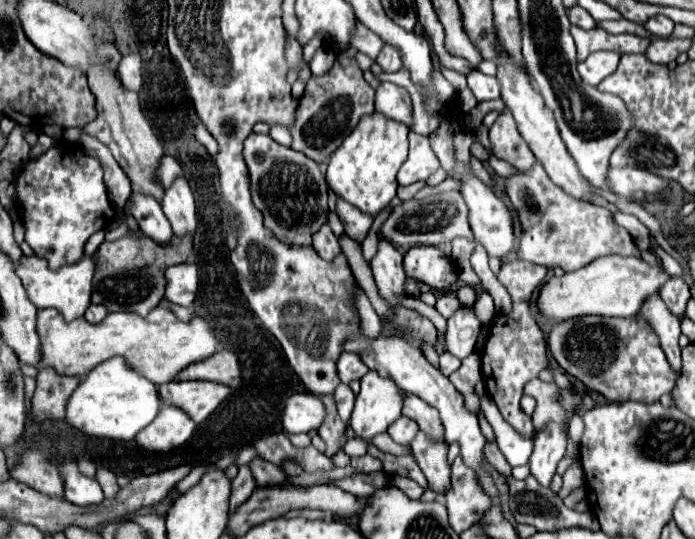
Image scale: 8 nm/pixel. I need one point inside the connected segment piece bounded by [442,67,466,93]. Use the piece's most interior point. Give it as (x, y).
(458, 81)

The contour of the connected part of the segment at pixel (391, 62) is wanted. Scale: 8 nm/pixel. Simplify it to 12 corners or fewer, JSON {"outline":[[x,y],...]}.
{"outline":[[384,45],[376,63],[384,73],[402,69],[400,55],[394,47]]}

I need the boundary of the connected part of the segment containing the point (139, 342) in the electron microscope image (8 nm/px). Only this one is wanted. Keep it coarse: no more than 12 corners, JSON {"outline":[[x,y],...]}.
{"outline":[[168,307],[92,325],[38,319],[44,367],[88,375],[122,355],[152,383],[218,353],[200,315]]}

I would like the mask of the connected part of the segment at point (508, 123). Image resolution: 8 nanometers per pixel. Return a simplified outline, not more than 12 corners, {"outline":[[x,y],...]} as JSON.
{"outline":[[508,109],[492,125],[490,143],[514,167],[536,161]]}

